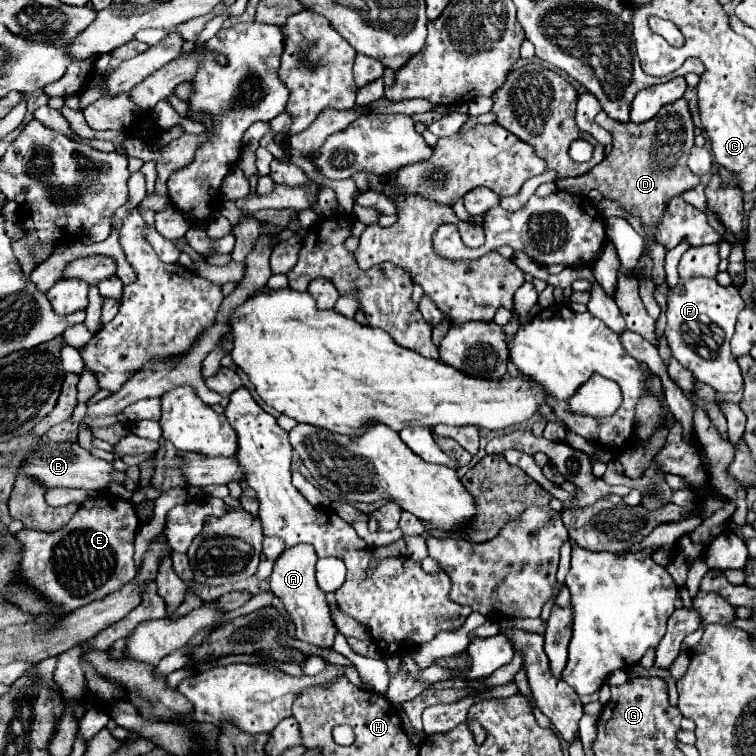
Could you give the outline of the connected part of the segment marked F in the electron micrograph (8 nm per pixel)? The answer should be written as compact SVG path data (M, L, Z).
M692 277L682 279L666 295L666 341L672 357L690 369L694 377L718 393L736 393L742 389L742 373L736 357L730 353L730 339L738 313L744 309L744 301L734 285L722 287L716 279Z

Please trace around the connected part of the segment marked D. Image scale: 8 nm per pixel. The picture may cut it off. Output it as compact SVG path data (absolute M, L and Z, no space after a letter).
M686 99L674 101L672 105L664 105L652 121L644 121L640 125L628 121L628 125L620 121L612 121L604 111L596 115L596 123L604 129L608 129L614 137L612 141L612 153L604 157L596 169L590 169L588 173L580 177L568 177L568 179L556 179L558 191L568 193L588 193L592 189L598 189L606 199L620 203L620 207L642 221L642 227L648 235L648 241L644 245L642 257L638 265L634 267L634 275L638 281L648 281L652 273L652 257L648 255L648 243L654 243L652 233L656 231L656 225L660 223L660 217L664 215L664 209L668 209L668 201L672 197L680 197L688 189L694 189L700 179L688 169L686 161L690 155L690 149L694 147L694 125L692 117L686 105Z

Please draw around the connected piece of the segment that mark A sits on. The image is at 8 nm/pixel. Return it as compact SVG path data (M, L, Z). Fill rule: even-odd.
M296 545L292 549L284 549L280 557L274 561L274 569L270 575L270 589L284 601L286 611L294 621L298 639L314 643L318 647L332 647L336 629L326 603L326 593L316 583L316 561L318 557L312 545Z

